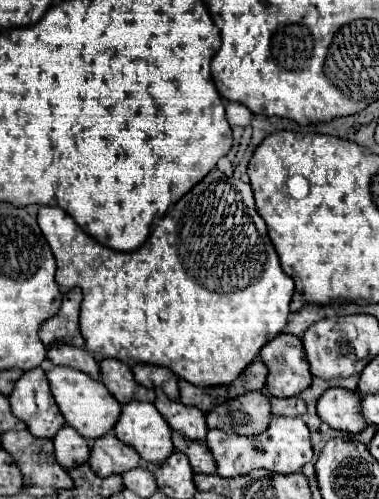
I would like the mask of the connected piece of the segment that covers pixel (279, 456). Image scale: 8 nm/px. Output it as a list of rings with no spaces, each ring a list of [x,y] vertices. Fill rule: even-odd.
[[[273,417],[269,427],[263,433],[253,437],[227,435],[227,433],[221,433],[219,429],[211,429],[207,433],[205,443],[217,461],[217,475],[221,477],[247,475],[253,469],[267,469],[273,473],[287,475],[287,473],[299,471],[313,457],[309,429],[301,417]]]

